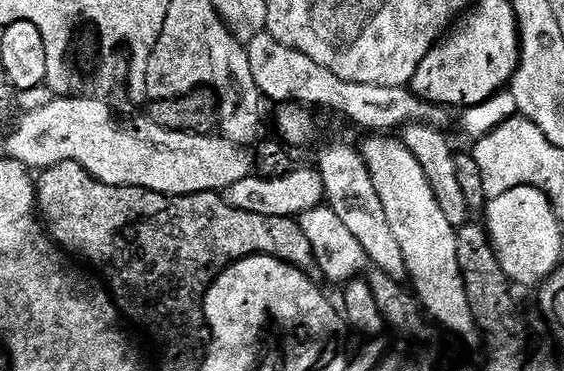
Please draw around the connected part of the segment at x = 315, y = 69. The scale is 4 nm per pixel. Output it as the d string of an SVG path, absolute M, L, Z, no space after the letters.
M266 31L256 35L246 44L246 47L248 62L251 65L252 76L255 77L257 87L260 88L265 99L269 101L272 99L276 104L295 102L310 106L313 106L312 104L322 106L334 112L340 112L356 125L370 129L370 132L394 132L394 129L397 131L399 128L405 128L411 124L434 126L437 130L445 131L446 125L450 122L451 111L447 107L417 98L414 91L407 87L384 88L383 85L378 84L354 84L351 81L342 81L330 69L324 68L322 64L317 64L310 56L305 56L298 49L280 44L275 37Z

